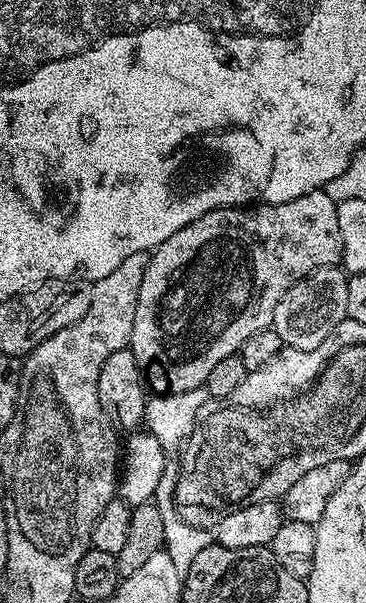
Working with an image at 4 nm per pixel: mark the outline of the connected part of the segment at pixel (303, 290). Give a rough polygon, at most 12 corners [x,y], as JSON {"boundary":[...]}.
{"boundary":[[342,268],[317,269],[277,303],[271,324],[309,351],[343,321]]}

